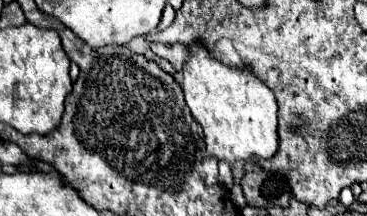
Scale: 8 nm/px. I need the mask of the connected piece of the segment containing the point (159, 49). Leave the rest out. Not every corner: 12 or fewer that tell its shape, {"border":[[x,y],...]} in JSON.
{"border":[[151,43],[157,57],[169,61],[175,69],[187,59],[187,47]]}

